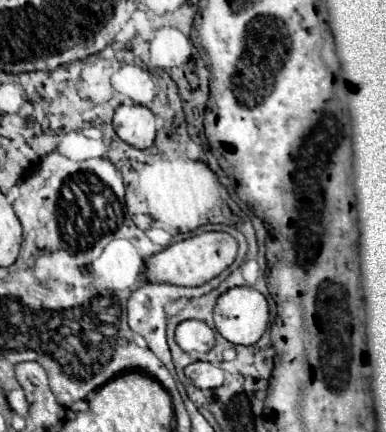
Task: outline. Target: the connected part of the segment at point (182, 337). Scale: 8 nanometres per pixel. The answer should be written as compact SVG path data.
M182 321L176 327L176 343L186 353L208 353L214 347L214 331L202 321Z

